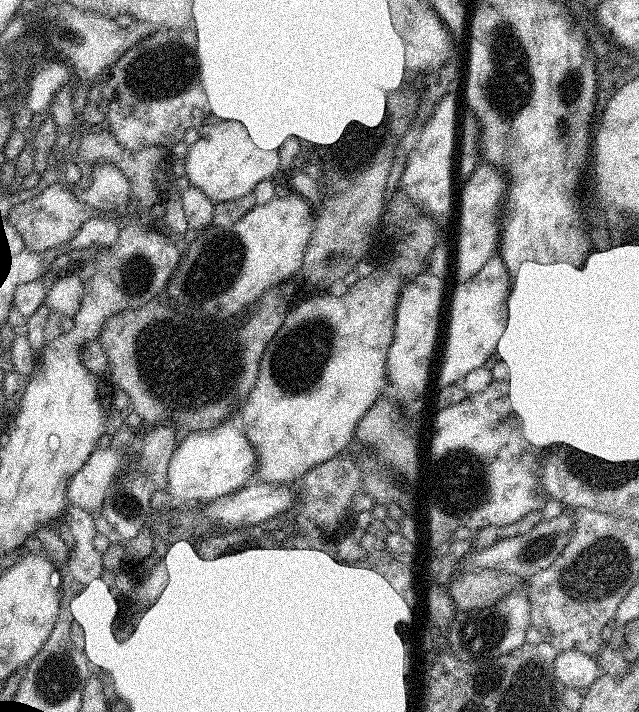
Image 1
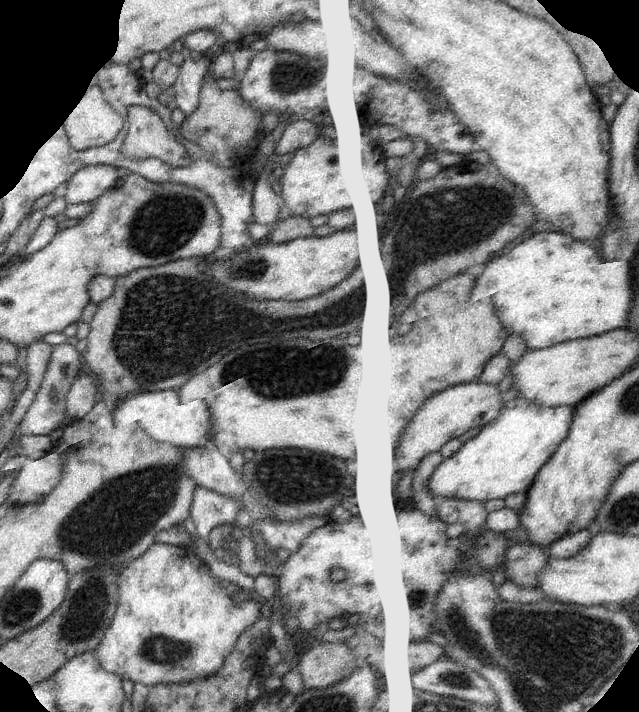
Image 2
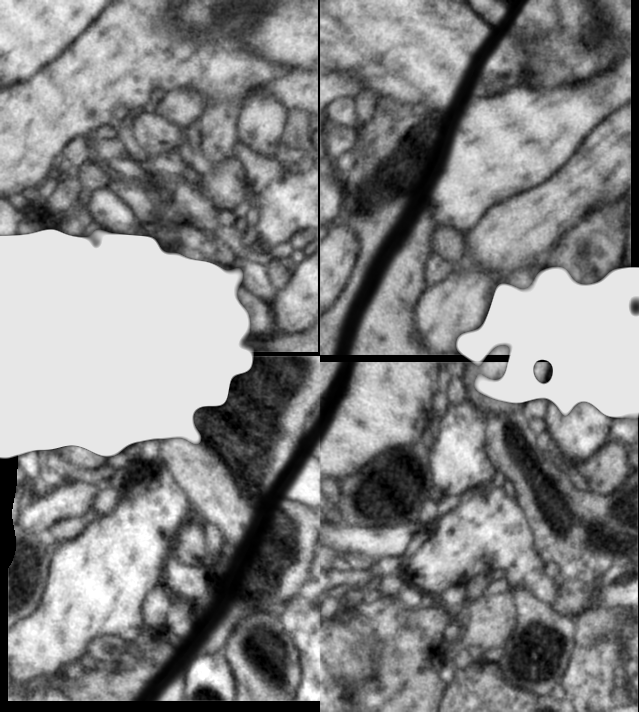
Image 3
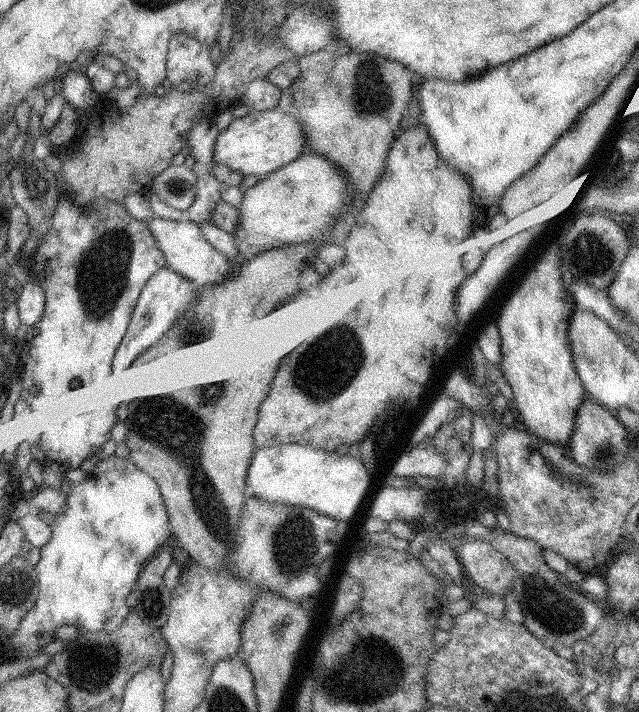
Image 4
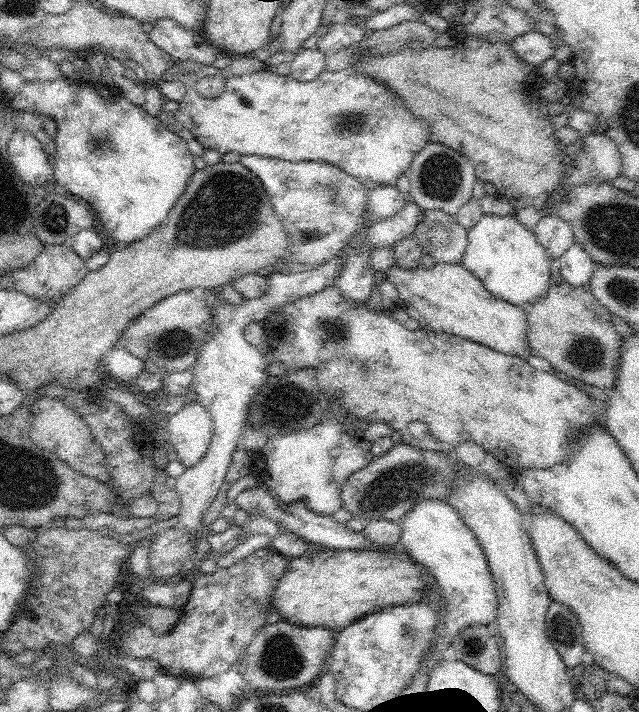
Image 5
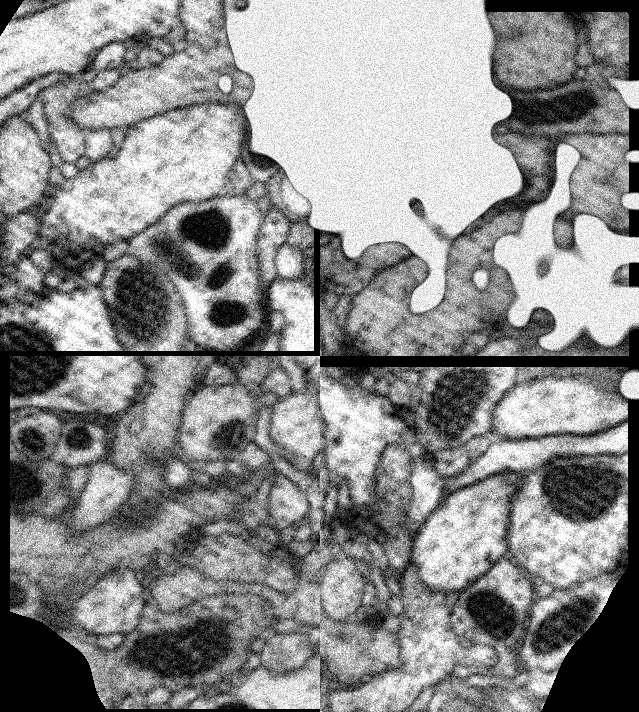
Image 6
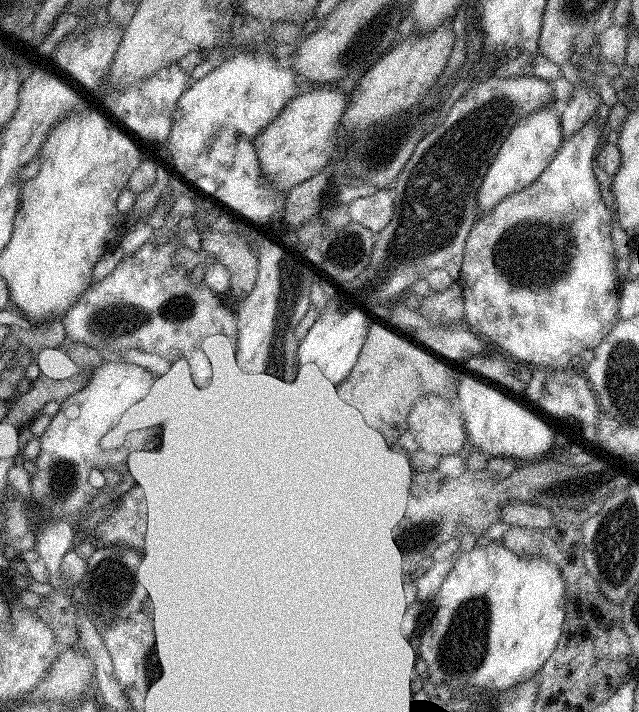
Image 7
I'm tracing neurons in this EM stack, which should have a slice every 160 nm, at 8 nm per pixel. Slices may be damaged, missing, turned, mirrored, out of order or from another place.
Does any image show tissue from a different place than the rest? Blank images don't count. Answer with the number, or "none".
none

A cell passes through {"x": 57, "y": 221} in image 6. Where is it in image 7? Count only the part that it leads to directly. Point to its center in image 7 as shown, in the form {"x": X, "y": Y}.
{"x": 65, "y": 222}

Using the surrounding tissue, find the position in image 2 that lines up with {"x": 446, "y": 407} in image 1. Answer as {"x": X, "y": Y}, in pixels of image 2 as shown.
{"x": 442, "y": 521}

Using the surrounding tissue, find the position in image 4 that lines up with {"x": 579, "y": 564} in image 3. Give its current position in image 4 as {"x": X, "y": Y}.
{"x": 578, "y": 527}

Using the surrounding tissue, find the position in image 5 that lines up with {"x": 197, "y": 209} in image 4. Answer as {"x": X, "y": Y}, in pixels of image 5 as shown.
{"x": 423, "y": 210}

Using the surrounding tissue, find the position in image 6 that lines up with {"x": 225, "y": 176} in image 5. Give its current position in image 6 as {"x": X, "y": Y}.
{"x": 123, "y": 283}

